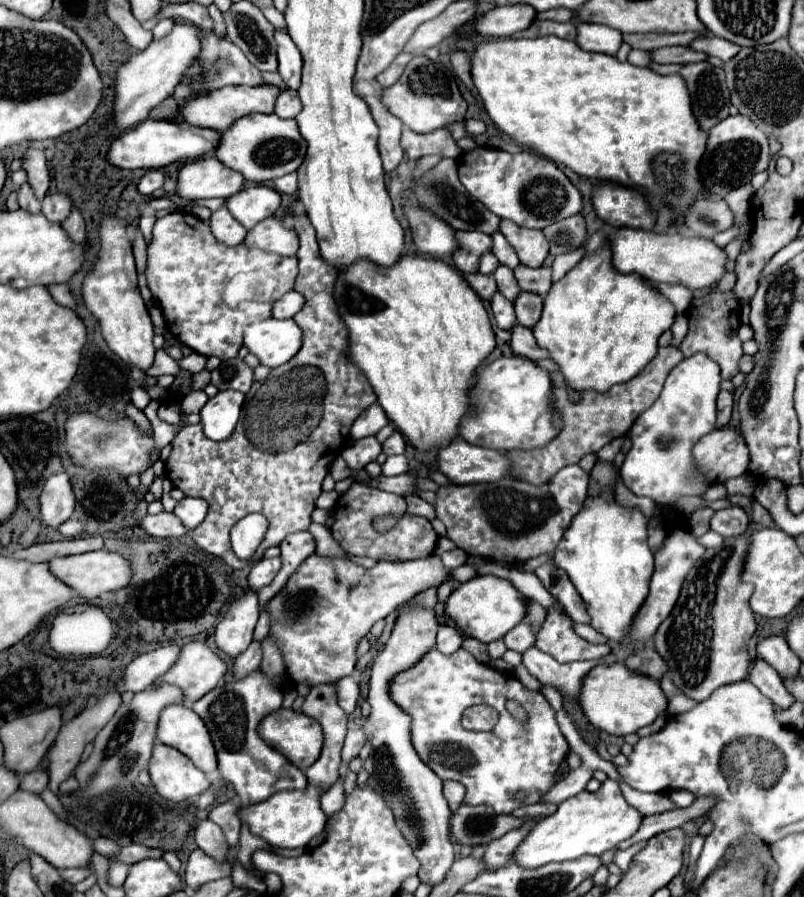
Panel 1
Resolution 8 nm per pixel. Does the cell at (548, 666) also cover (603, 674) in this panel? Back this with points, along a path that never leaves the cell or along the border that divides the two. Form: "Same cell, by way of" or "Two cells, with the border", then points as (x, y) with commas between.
Two cells, with the border (599, 732), (584, 717), (576, 703), (576, 697), (580, 692), (582, 679), (594, 667), (604, 663)

